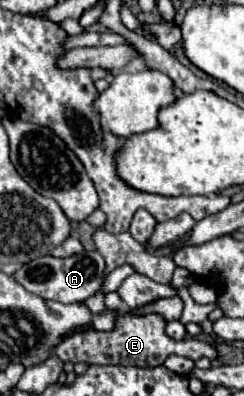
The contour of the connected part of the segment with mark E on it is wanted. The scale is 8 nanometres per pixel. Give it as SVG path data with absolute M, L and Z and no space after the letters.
M123 312L115 320L115 328L111 332L95 332L89 328L87 332L71 332L71 336L63 336L63 340L53 348L53 352L63 362L87 362L87 364L123 364L123 366L161 366L167 356L177 354L191 360L199 360L201 356L215 358L217 352L207 342L201 342L197 338L185 338L185 340L171 340L165 332L167 320L163 316L155 316L149 312L147 316L139 316L135 312Z

